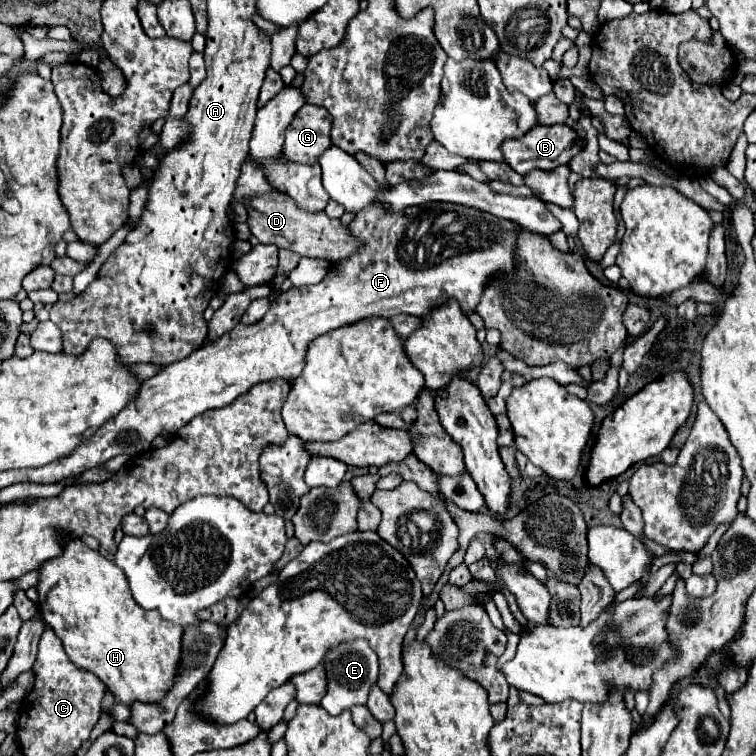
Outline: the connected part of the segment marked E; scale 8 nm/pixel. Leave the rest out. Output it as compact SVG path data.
M363 638L353 640L353 642L341 642L341 646L335 646L333 650L329 650L329 654L325 656L323 666L325 666L325 674L329 678L329 684L327 684L325 698L321 700L321 706L329 714L337 716L345 708L351 708L351 706L367 702L369 690L377 682L377 670L379 670L377 654L371 650L369 642L365 642Z

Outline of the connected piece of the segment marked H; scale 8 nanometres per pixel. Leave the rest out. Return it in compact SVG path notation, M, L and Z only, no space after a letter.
M71 538L65 542L61 556L39 568L39 582L35 588L39 594L41 618L61 638L71 662L93 672L121 704L131 706L133 702L157 702L167 694L173 684L175 664L181 654L183 626L165 622L157 610L141 610L141 606L137 606L129 594L129 582L125 582L125 574L113 560L85 546L81 538Z

